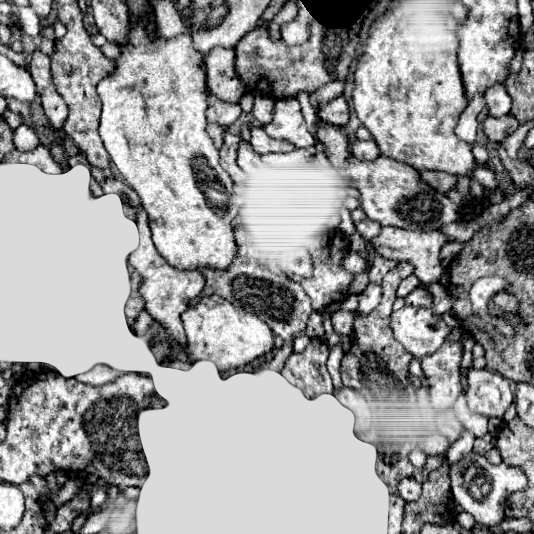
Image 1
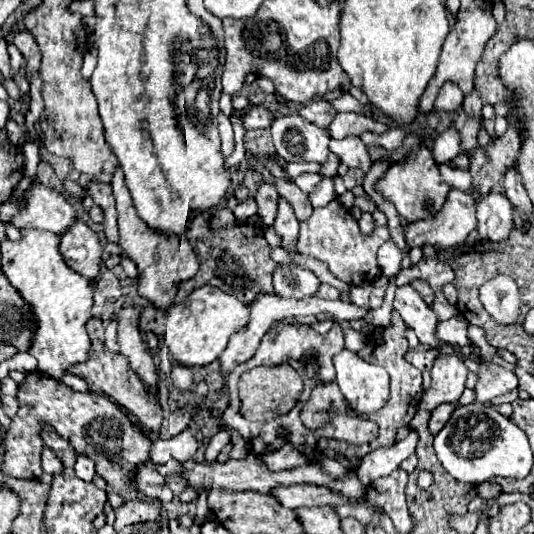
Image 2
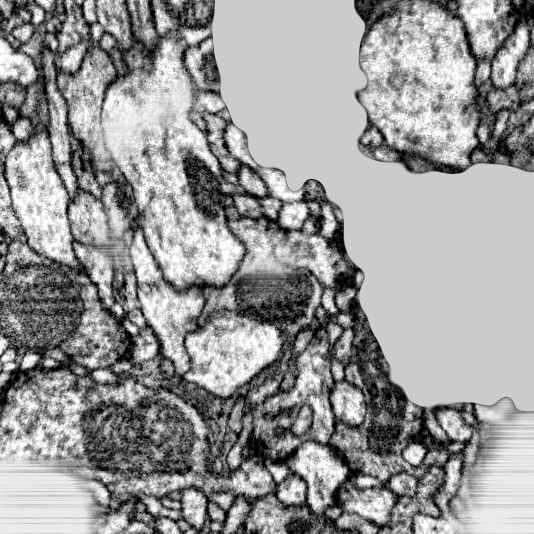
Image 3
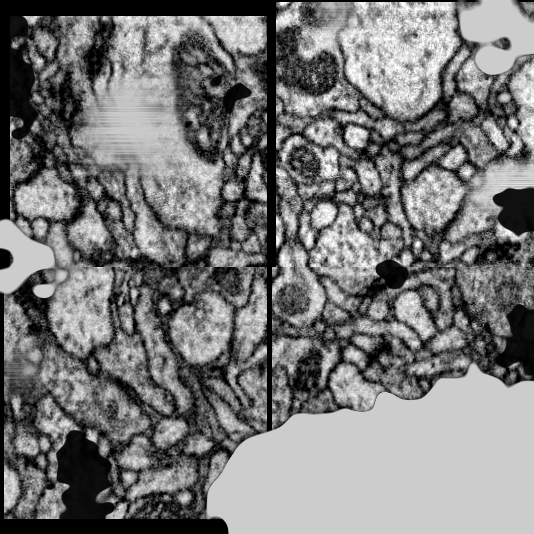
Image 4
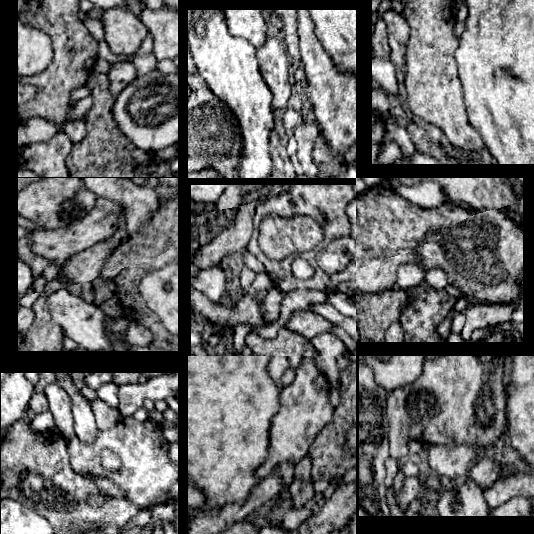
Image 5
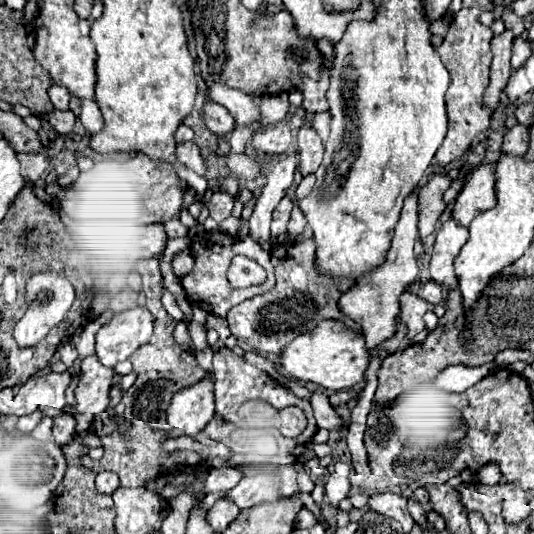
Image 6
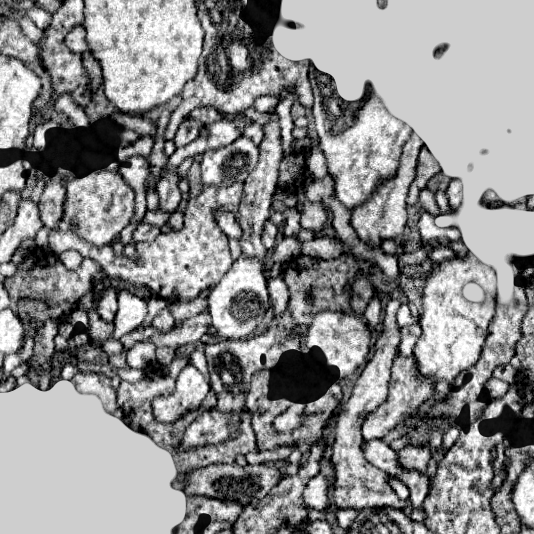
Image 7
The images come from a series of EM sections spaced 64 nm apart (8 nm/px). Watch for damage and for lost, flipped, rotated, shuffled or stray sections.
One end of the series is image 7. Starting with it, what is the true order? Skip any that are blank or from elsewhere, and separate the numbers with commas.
7, 4, 2, 5, 6, 1, 3

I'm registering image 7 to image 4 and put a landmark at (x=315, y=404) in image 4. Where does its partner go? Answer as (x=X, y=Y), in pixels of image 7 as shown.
(x=223, y=410)

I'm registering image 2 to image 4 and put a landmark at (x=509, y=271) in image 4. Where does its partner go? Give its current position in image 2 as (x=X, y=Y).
(x=501, y=274)

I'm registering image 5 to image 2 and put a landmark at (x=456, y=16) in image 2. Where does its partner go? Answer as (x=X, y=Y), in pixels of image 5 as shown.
(x=289, y=398)

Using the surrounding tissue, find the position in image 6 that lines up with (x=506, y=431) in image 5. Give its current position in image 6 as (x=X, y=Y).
(x=199, y=85)

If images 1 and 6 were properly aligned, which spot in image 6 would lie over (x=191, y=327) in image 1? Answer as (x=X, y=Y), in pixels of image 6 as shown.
(x=355, y=354)

